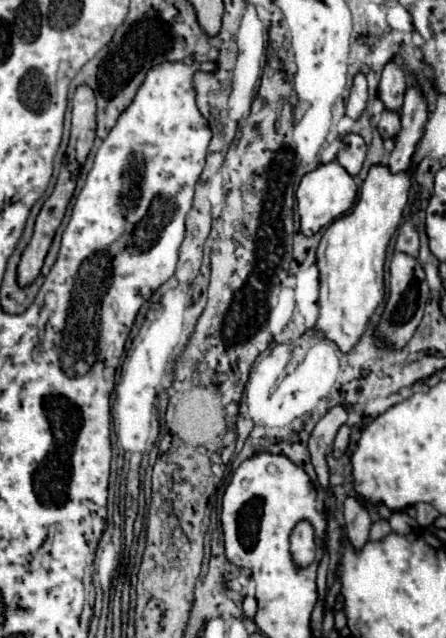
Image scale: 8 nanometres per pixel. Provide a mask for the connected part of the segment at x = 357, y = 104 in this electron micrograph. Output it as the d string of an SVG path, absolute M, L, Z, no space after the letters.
M358 73L354 77L352 89L350 89L350 97L348 97L348 103L346 103L346 115L350 119L358 119L362 115L362 111L366 109L366 101L368 101L366 77L362 73Z

